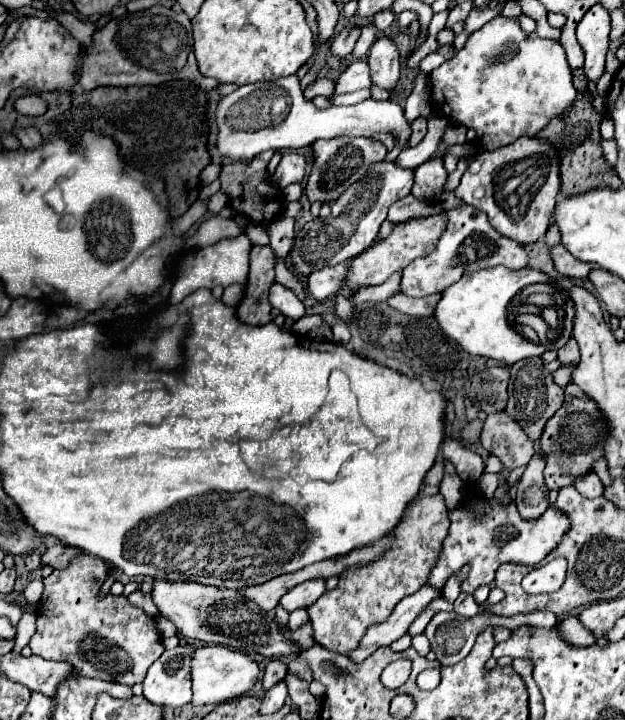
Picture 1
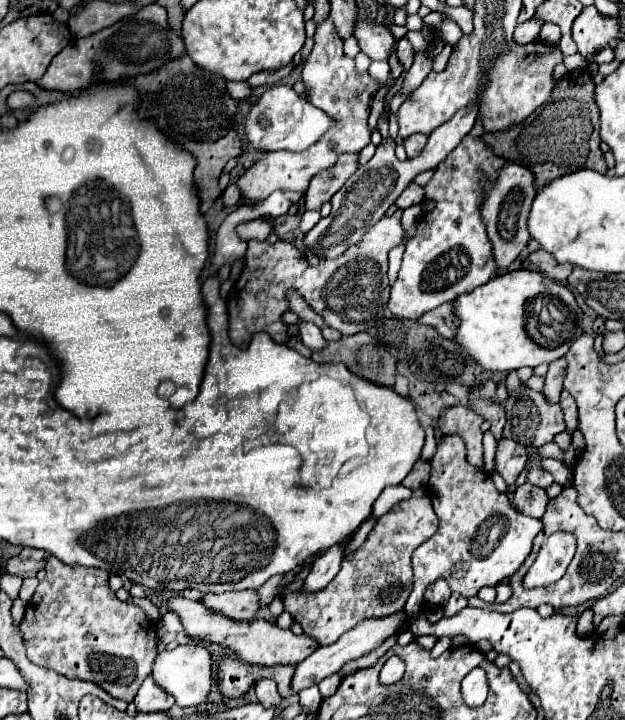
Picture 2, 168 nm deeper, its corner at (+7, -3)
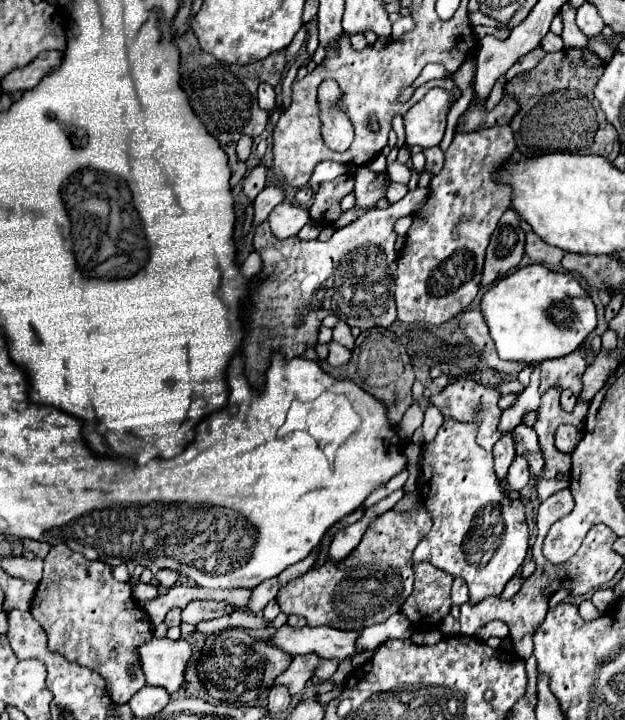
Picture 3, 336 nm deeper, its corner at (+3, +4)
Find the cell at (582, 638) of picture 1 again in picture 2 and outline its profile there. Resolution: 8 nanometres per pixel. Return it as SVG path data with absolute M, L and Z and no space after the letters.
M585 609L585 611L581 613L581 617L579 617L579 625L577 625L579 635L591 635L591 633L593 633L591 619L593 619L593 611L591 611L591 609Z

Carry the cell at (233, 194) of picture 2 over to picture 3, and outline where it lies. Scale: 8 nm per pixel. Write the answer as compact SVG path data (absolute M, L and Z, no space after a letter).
M257 166L255 170L251 170L245 178L243 178L243 192L247 198L255 198L265 186L265 168Z

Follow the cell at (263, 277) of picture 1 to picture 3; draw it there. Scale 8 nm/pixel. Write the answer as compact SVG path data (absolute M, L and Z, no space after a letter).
M417 187L389 208L373 208L359 220L337 228L327 242L303 242L297 236L279 240L271 234L267 222L255 228L253 246L263 260L263 268L251 278L243 304L245 374L255 388L263 386L271 350L279 350L285 358L301 356L309 344L315 344L317 328L327 314L335 314L339 320L361 330L391 326L397 318L393 300L397 270L393 246L397 232L393 226L399 218L413 216L428 196L428 188Z

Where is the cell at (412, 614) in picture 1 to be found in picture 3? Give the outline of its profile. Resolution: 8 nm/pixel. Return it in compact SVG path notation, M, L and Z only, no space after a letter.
M293 656L291 666L281 676L277 676L275 682L287 686L291 694L299 694L303 692L305 684L313 676L319 662L321 662L321 656Z

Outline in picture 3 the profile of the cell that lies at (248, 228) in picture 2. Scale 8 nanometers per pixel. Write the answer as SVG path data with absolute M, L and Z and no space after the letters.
M279 204L271 210L267 218L271 232L281 240L295 236L309 220L311 220L309 210L299 204Z

